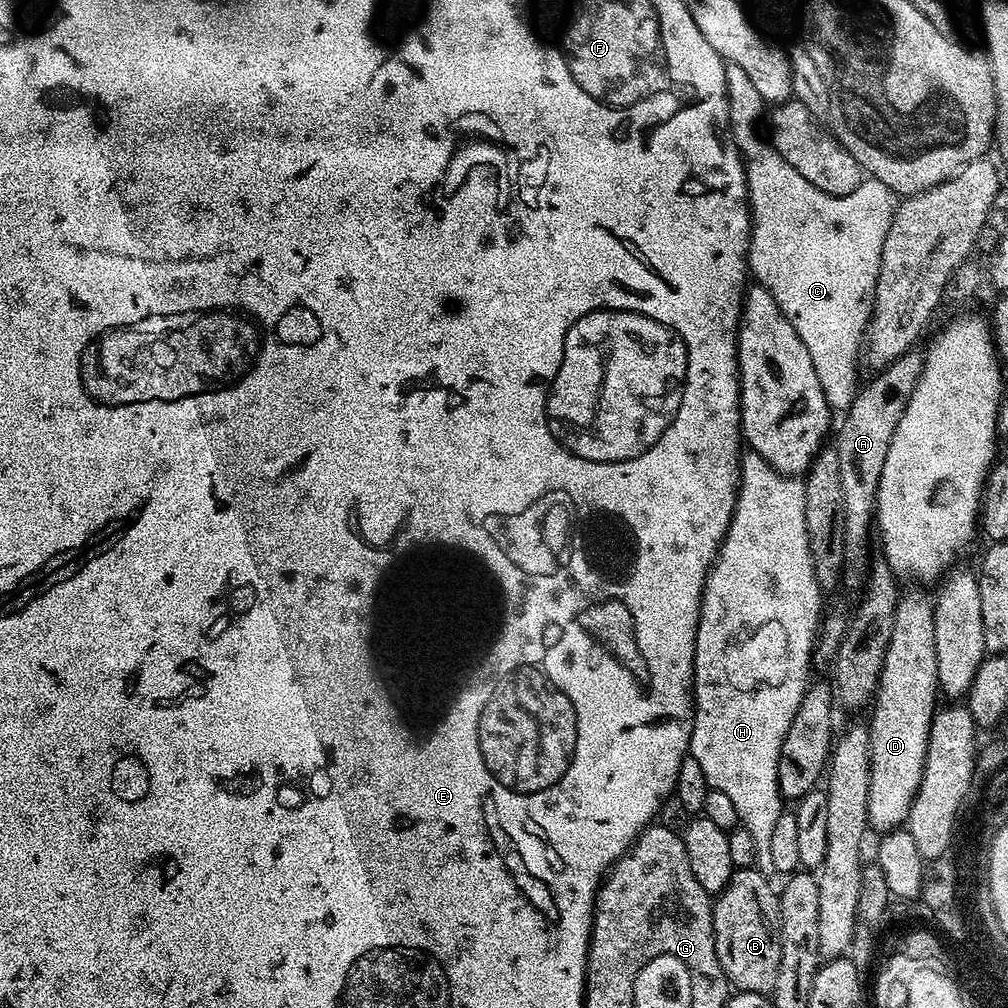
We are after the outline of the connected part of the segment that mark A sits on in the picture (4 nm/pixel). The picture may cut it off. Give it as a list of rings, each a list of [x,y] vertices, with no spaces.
[[[920,350],[903,352],[894,362],[875,373],[876,376],[868,385],[861,387],[856,393],[854,402],[843,413],[840,429],[836,432],[834,447],[839,461],[839,477],[842,478],[842,518],[844,519],[844,558],[846,561],[846,582],[852,588],[859,589],[870,564],[868,556],[868,526],[874,522],[876,491],[882,478],[882,466],[886,462],[886,450],[890,450],[890,442],[894,438],[894,430],[898,430],[898,422],[902,422],[902,414],[906,410],[906,402],[910,402],[910,394],[914,394],[914,386],[924,369],[924,353]]]

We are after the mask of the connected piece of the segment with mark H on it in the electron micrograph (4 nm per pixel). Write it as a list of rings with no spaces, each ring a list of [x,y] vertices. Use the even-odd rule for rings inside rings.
[[[748,454],[740,462],[740,487],[736,489],[736,505],[732,511],[732,520],[728,523],[728,533],[720,543],[720,551],[712,563],[712,569],[704,583],[704,592],[700,595],[700,621],[696,627],[694,642],[694,674],[692,675],[692,733],[688,743],[688,751],[698,758],[698,766],[702,766],[702,774],[706,774],[709,789],[721,792],[730,797],[734,810],[738,810],[739,827],[750,830],[750,838],[754,838],[756,864],[761,869],[771,869],[770,838],[774,835],[774,822],[778,822],[786,804],[778,790],[778,754],[782,754],[782,738],[786,738],[786,730],[790,730],[790,722],[794,722],[794,714],[798,710],[798,702],[802,702],[804,691],[808,689],[810,677],[808,668],[813,667],[812,650],[817,631],[822,619],[820,608],[822,591],[815,580],[814,562],[810,554],[809,539],[806,532],[806,494],[803,479],[794,476],[783,476],[774,466],[755,454]]]

